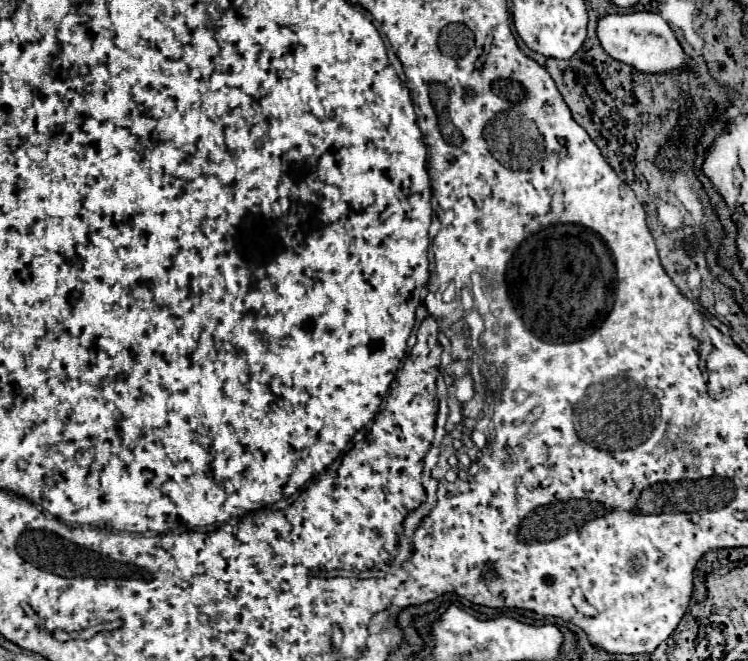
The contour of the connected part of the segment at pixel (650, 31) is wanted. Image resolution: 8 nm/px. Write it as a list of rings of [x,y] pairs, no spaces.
[[[654,12],[606,14],[598,20],[596,34],[598,34],[602,48],[614,60],[626,62],[640,72],[666,74],[666,72],[686,72],[688,70],[688,56],[684,54],[672,28],[660,14],[654,14]]]

